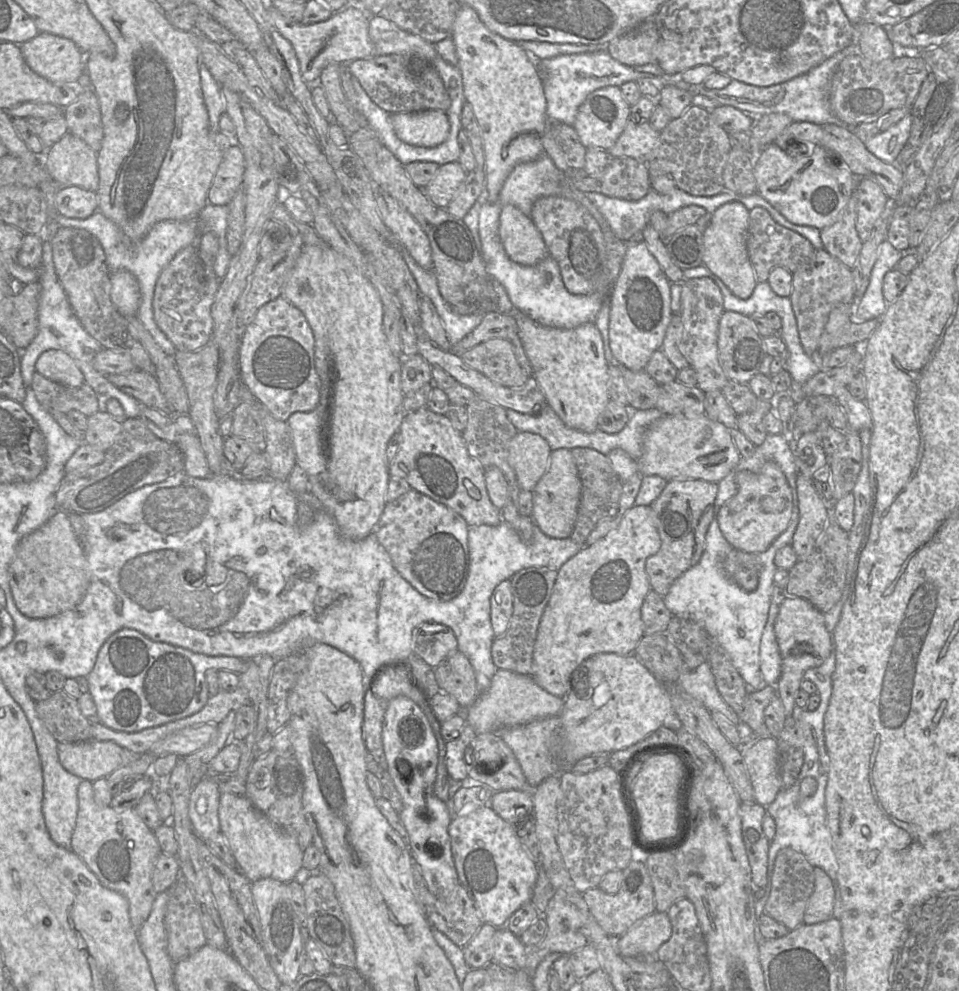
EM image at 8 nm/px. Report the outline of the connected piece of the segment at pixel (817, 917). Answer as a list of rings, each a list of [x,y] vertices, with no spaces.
[[[814,867],[815,886],[809,898],[804,924],[811,925],[833,917],[836,901],[836,884],[825,871]]]

